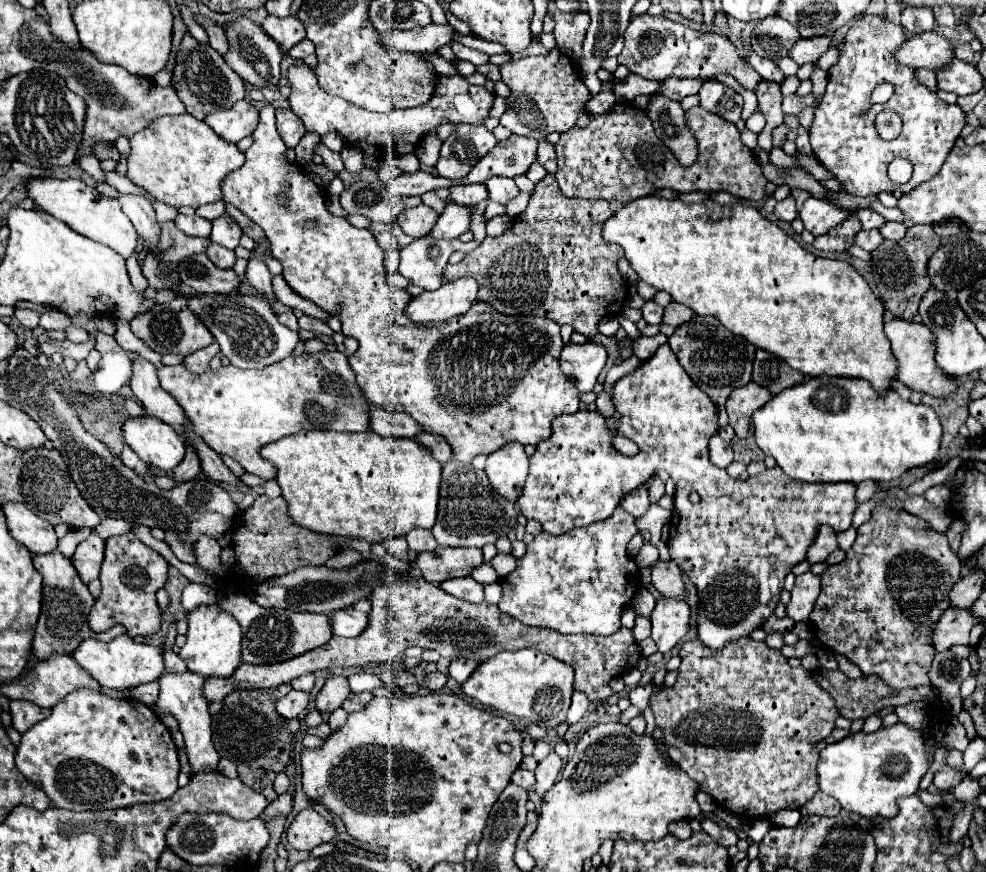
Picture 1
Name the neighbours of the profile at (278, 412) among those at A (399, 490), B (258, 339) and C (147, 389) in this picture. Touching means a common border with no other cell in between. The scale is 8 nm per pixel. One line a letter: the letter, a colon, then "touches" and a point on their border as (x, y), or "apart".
A: touches (296, 433)
B: touches (261, 367)
C: touches (172, 396)

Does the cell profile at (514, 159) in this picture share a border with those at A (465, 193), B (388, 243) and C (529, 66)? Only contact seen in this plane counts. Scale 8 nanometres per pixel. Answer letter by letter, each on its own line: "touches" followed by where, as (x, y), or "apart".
A: touches (472, 182)
B: apart
C: touches (526, 135)

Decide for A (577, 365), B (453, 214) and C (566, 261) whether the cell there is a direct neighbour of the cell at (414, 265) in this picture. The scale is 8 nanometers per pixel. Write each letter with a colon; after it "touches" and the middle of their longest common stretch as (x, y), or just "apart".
A: apart
B: touches (442, 238)
C: touches (473, 249)

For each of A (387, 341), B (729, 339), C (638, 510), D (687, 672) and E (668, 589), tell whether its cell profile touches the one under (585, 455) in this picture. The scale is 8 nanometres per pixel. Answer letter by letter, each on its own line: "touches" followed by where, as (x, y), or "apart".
A: touches (552, 422)
B: touches (690, 376)
C: touches (631, 491)
D: touches (725, 643)
E: touches (677, 564)

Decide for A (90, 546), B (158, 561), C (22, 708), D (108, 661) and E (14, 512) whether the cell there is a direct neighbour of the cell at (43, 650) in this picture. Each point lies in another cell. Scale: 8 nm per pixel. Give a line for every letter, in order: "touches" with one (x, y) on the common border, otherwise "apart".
A: touches (77, 573)
B: touches (88, 616)
C: apart
D: touches (80, 644)
E: touches (45, 553)

